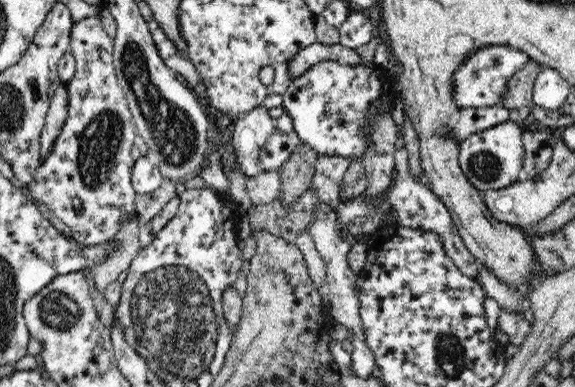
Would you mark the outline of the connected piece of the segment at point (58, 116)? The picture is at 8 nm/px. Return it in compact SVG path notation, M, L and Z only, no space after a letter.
M65 83L55 91L47 112L44 130L41 136L41 154L39 165L45 162L52 152L57 138L61 135L68 118L67 89Z

